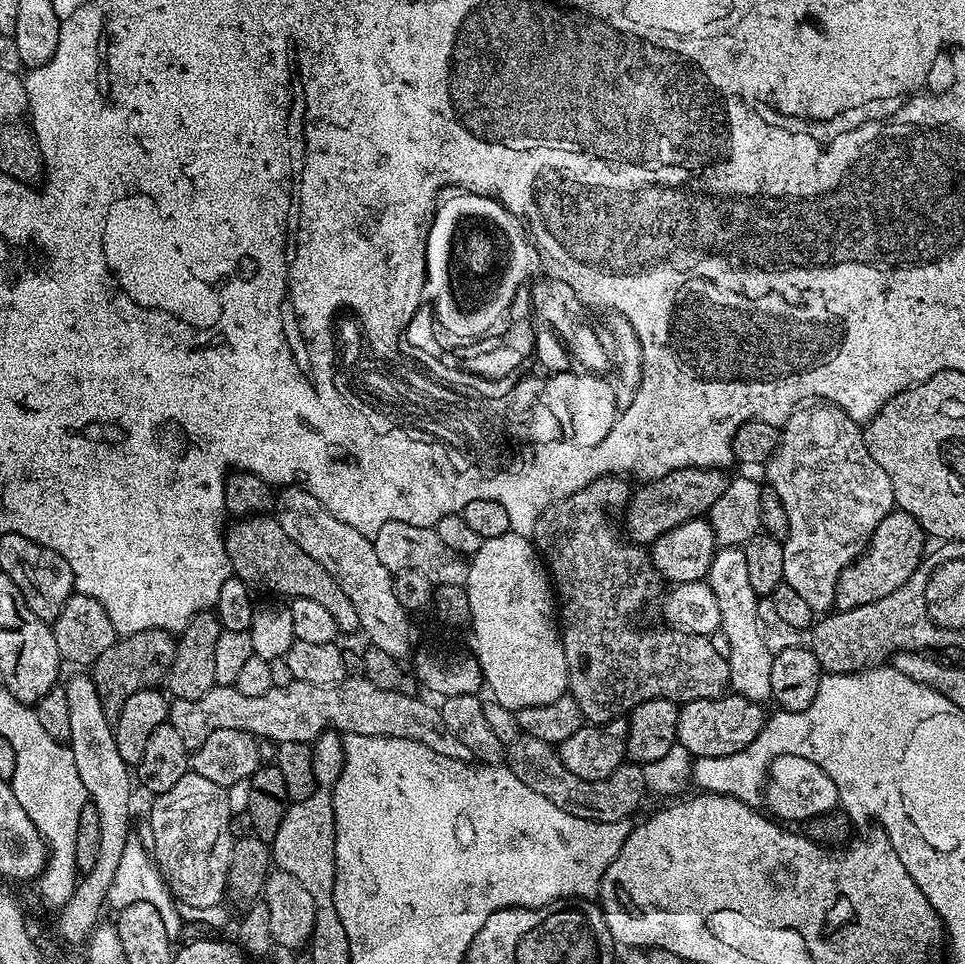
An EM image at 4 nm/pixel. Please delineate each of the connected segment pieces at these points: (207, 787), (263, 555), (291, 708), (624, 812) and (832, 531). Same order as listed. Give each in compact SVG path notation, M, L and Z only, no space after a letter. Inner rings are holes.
M190 770L185 776L178 778L178 783L171 790L159 793L153 800L156 801L153 802L152 809L146 813L151 833L154 834L150 856L158 865L169 891L179 903L186 906L209 908L221 903L228 888L230 854L234 839L234 831L231 828L234 813L228 801L227 791L222 786L202 778L202 774Z
M275 515L245 516L229 523L224 533L224 549L231 575L242 578L242 582L253 589L265 588L287 598L311 598L334 614L334 622L341 633L355 633L359 629L358 610L354 610L354 602L346 598L346 590L342 590L342 586L338 586L338 582L334 582L334 578L298 546L298 542L286 535L286 530L278 526Z
M345 677L334 687L313 686L301 680L288 680L258 696L242 694L235 686L211 688L197 700L173 699L168 705L167 723L178 730L188 749L202 746L214 730L246 730L253 736L279 744L284 741L313 743L321 733L334 729L339 733L410 738L430 746L435 753L455 760L471 761L470 750L443 721L439 707L419 695L383 690L364 677Z
M521 734L518 739L506 748L506 766L530 790L538 790L554 806L574 814L578 818L597 820L598 822L614 822L628 820L636 812L636 807L644 800L646 787L644 784L644 770L641 765L625 762L610 774L605 780L587 780L578 778L578 774L570 774L566 766L560 761L557 749L553 745L542 742L533 736Z
M808 402L793 410L790 418L785 420L780 428L780 441L774 450L774 454L768 459L766 471L768 471L768 480L772 483L769 484L771 491L775 492L777 498L780 499L788 519L788 536L782 541L784 545L782 550L783 583L794 586L794 590L805 599L806 603L812 608L813 613L827 613L836 601L836 583L841 570L852 565L853 561L863 553L878 526L878 522L894 510L896 499L894 498L894 490L890 486L890 478L886 478L886 470L882 470L882 466L878 466L878 462L874 462L874 458L870 458L870 450L864 441L861 425L850 419L837 404L827 402Z

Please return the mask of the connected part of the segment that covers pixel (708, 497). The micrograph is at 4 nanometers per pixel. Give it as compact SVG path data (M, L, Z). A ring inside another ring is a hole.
M679 468L657 480L647 481L635 491L627 509L628 532L633 541L641 546L651 545L666 530L682 526L682 522L701 519L712 509L714 502L722 498L730 476L722 468Z

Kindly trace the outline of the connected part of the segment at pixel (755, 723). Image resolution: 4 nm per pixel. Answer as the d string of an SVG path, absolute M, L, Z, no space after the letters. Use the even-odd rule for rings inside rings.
M735 694L680 704L676 743L685 747L693 758L722 758L726 754L738 754L738 750L746 750L746 746L750 746L750 742L758 738L766 719L764 710L750 698Z

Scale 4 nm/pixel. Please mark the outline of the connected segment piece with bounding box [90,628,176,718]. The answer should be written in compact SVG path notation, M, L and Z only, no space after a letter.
M157 628L119 637L116 643L110 646L110 650L102 653L90 666L90 677L97 688L105 714L109 718L115 718L122 706L126 706L126 698L130 698L130 694L138 694L138 690L143 688L157 687L168 675L174 662L175 649L173 633Z

